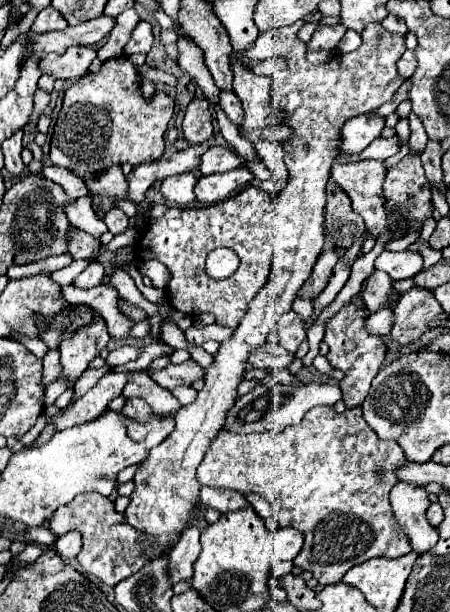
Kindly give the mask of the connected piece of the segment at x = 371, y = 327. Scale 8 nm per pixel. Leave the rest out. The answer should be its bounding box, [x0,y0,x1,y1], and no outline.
[364,310,392,336]

